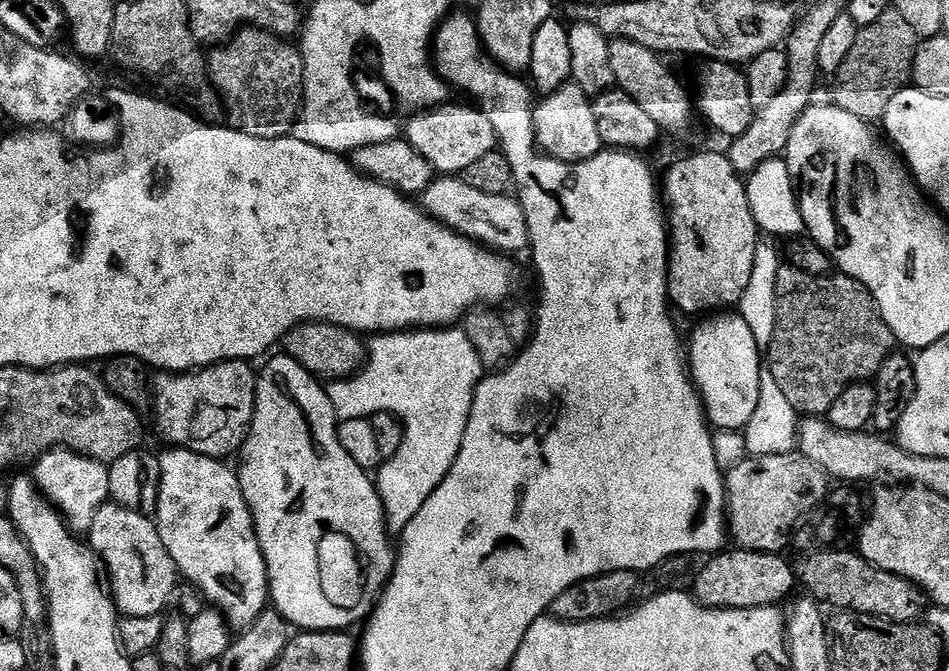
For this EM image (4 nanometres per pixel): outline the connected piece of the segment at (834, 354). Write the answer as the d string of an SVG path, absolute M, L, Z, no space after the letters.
M782 266L778 270L776 325L774 326L774 334L772 335L770 346L766 349L766 366L770 370L770 374L774 374L774 382L778 382L778 387L782 389L782 394L786 394L786 398L790 401L790 406L794 406L794 410L801 417L827 417L830 406L834 406L834 402L842 394L842 390L846 390L851 384L875 381L878 370L882 370L882 362L886 362L886 358L896 347L896 335L892 333L890 326L886 326L886 322L876 305L876 299L870 294L870 290L866 290L866 286L862 286L862 282L843 274L829 274L826 276L806 274L802 270L791 266Z

